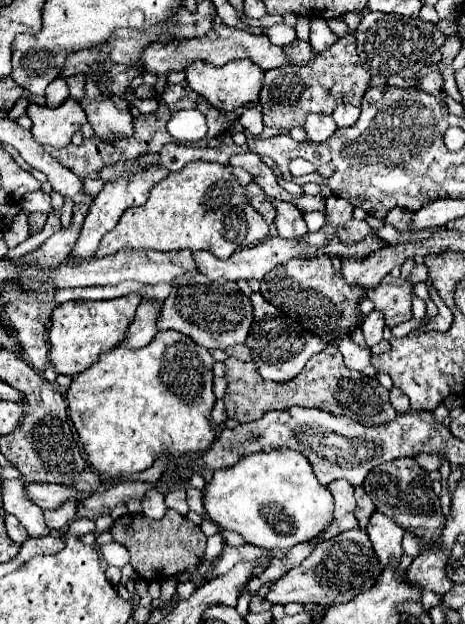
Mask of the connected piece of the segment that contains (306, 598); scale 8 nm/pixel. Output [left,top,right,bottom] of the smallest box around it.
[266,529,380,607]

